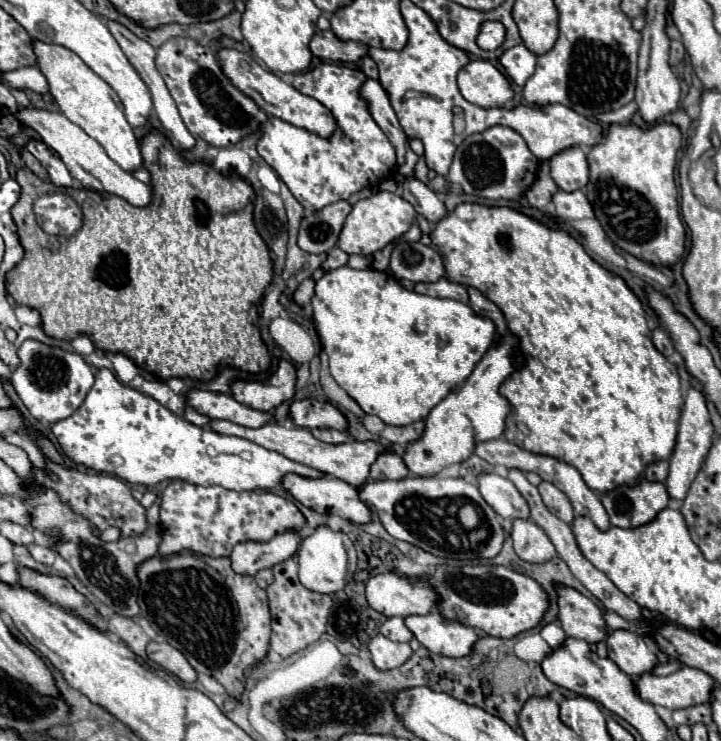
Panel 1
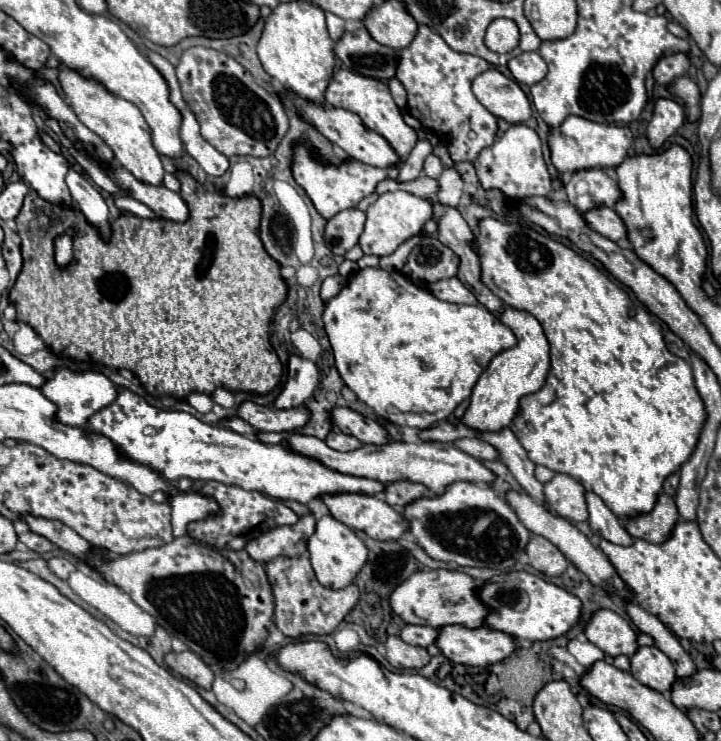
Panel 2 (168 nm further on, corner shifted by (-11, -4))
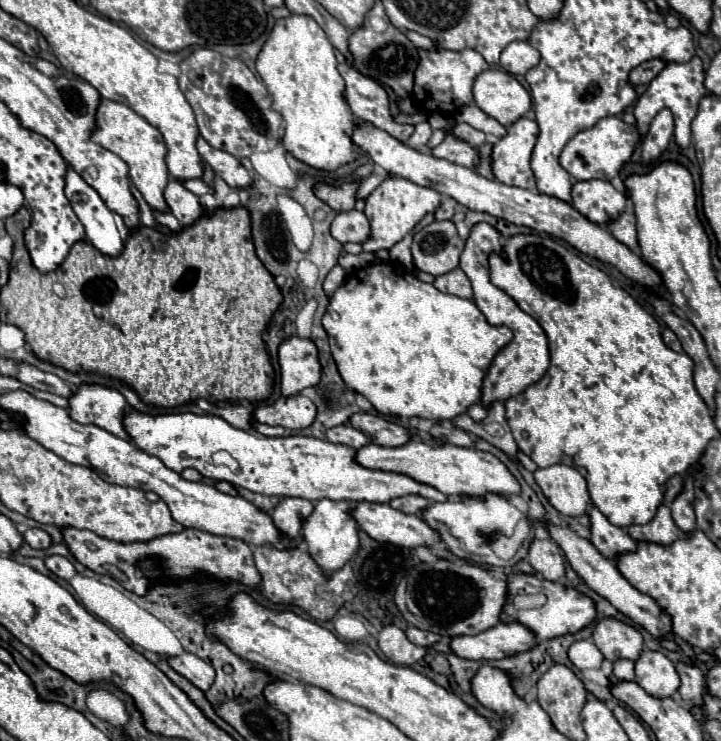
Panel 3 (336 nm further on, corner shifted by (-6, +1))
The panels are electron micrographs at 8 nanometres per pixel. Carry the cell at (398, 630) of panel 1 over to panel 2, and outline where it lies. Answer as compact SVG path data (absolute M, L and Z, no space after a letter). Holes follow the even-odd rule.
M407 624L403 630L401 630L401 640L411 644L411 646L421 646L421 648L427 648L429 644L433 644L439 636L439 630L435 628L429 628L429 626L411 626Z

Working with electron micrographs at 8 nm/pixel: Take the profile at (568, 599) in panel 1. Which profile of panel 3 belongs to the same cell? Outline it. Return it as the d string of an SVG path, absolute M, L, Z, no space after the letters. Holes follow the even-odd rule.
M604 617L602 621L596 623L592 641L602 651L602 655L610 661L616 661L616 659L634 661L638 653L644 649L642 635L632 625L614 617Z

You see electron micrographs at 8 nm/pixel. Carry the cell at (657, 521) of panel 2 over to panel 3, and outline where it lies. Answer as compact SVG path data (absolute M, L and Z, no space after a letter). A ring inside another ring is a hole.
M660 505L656 511L656 517L646 523L646 525L630 525L628 527L628 535L632 539L640 539L640 541L652 541L652 543L660 543L660 545L670 545L674 543L682 533L676 527L672 515L670 515L670 507Z

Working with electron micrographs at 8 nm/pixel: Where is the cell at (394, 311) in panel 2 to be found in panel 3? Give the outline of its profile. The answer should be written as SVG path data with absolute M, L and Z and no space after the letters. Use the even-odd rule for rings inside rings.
M380 261L380 263L372 263L372 267L364 267L356 273L350 275L350 279L340 285L332 295L330 295L330 303L328 309L322 317L322 325L328 333L328 341L330 341L330 349L332 349L332 357L336 361L336 367L344 379L344 383L354 389L356 393L364 395L378 413L382 415L396 415L396 417L422 417L422 419L432 419L432 421L440 421L440 419L454 419L456 415L464 413L472 403L480 401L480 387L482 387L482 379L494 359L494 355L512 339L512 331L504 325L494 327L486 321L486 317L482 315L482 311L476 307L474 301L470 299L462 299L456 295L448 295L442 293L438 289L434 289L434 285L430 283L422 283L420 279L414 277L414 273L410 271L402 271L402 267L390 263L390 261Z

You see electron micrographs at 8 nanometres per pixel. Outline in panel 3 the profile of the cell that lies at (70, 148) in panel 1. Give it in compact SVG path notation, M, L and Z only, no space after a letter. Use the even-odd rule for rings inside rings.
M170 181L166 185L164 199L166 199L166 205L168 205L170 213L182 225L192 225L204 211L202 205L200 205L200 199L194 193L190 193L188 189L184 189L182 183L178 183L178 181Z

